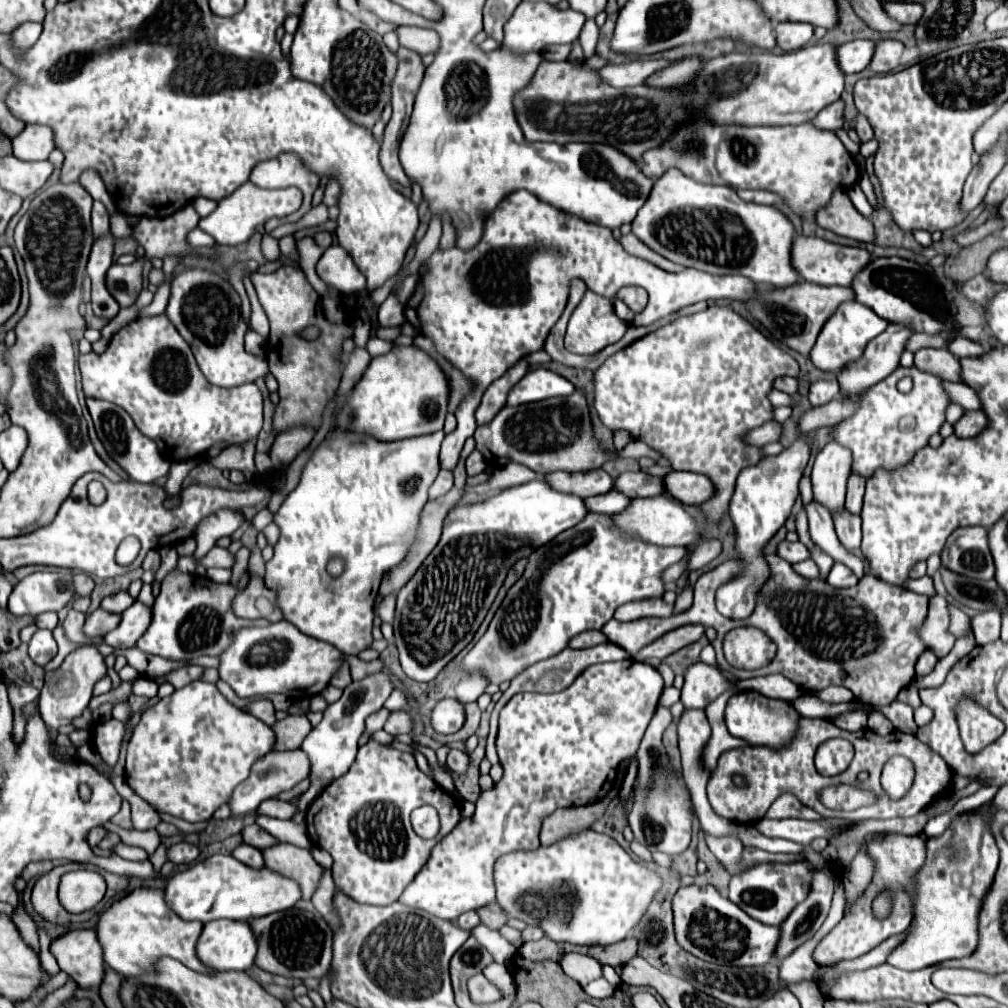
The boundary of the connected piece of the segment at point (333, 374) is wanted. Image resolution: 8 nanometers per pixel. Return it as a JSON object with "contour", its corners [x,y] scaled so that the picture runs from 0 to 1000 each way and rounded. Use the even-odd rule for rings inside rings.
{"contour":[[[285,264],[269,272],[251,272],[251,282],[257,300],[267,315],[269,331],[265,335],[263,353],[267,359],[267,369],[277,379],[277,401],[271,415],[273,429],[281,429],[295,421],[318,421],[318,409],[322,401],[332,393],[338,377],[336,349],[342,333],[348,333],[348,321],[328,321],[318,310],[316,292],[305,280],[301,268]],[[305,323],[316,325],[316,335],[303,337],[299,329]]]}

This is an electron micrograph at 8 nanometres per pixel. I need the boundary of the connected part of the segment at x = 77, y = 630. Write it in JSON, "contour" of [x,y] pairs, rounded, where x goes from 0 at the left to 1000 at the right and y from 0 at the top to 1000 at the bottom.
{"contour":[[[70,603],[68,609],[66,609],[66,613],[63,615],[63,623],[64,623],[66,633],[75,639],[85,639],[86,637],[90,637],[91,639],[102,639],[102,632],[84,633],[84,631],[82,631],[82,627],[80,627],[82,617],[84,617],[84,609]]]}

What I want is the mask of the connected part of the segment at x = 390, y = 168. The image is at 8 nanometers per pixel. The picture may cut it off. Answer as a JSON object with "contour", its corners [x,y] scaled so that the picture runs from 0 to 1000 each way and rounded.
{"contour":[[[396,48],[392,54],[394,54],[396,63],[394,63],[392,79],[390,79],[390,83],[388,83],[388,93],[390,93],[390,97],[388,97],[390,115],[388,115],[384,127],[382,127],[382,135],[380,135],[376,159],[378,159],[378,165],[380,165],[382,173],[384,173],[388,179],[392,179],[392,181],[396,181],[396,183],[400,183],[400,185],[406,185],[406,177],[402,175],[400,165],[398,165],[398,161],[396,161],[396,141],[398,141],[398,137],[400,137],[400,131],[402,131],[404,123],[406,123],[406,115],[408,115],[408,109],[410,109],[410,99],[412,99],[412,93],[414,93],[414,89],[416,89],[416,83],[418,83],[422,65],[418,63],[418,56],[412,54],[410,50]]]}

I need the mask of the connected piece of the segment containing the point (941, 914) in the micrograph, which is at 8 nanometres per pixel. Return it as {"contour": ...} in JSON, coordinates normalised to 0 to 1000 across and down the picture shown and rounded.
{"contour":[[[967,806],[953,808],[945,813],[945,829],[938,837],[938,827],[920,833],[920,855],[910,867],[910,889],[906,909],[910,913],[904,927],[890,938],[880,954],[894,962],[914,962],[938,952],[959,950],[971,938],[971,907],[975,889],[981,885],[991,843],[977,817]]]}

